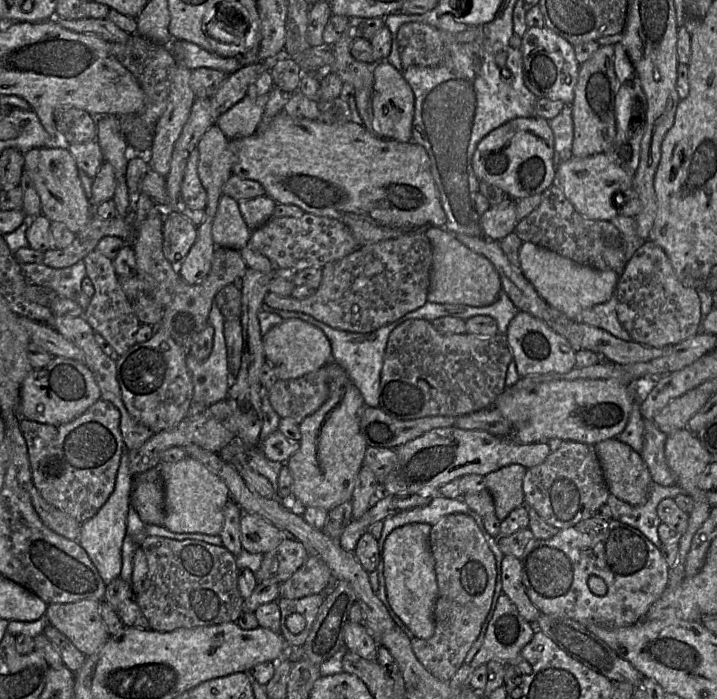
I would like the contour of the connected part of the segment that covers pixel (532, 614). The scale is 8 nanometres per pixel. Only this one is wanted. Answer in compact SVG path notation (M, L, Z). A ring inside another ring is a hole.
M504 555L501 569L502 593L509 597L526 621L535 623L541 612L532 604L525 592L520 560L512 555Z

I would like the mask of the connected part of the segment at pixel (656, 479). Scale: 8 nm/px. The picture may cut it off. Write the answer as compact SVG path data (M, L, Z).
M644 420L644 444L641 456L649 469L652 482L661 486L676 484L676 476L665 458L666 440L667 435L658 429L653 420Z

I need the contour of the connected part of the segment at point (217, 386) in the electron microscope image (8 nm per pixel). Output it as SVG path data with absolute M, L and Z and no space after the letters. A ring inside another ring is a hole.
M215 300L209 314L209 323L215 329L213 348L209 357L204 361L199 361L190 354L186 357L186 365L194 386L192 401L207 407L227 399L231 386L224 336L225 318Z

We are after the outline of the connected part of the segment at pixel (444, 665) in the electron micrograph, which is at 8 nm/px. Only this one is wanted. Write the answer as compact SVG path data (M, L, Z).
M455 513L432 526L429 546L435 561L438 596L434 608L435 631L429 639L411 639L412 650L435 678L449 682L479 636L489 612L496 583L495 557L473 518Z

